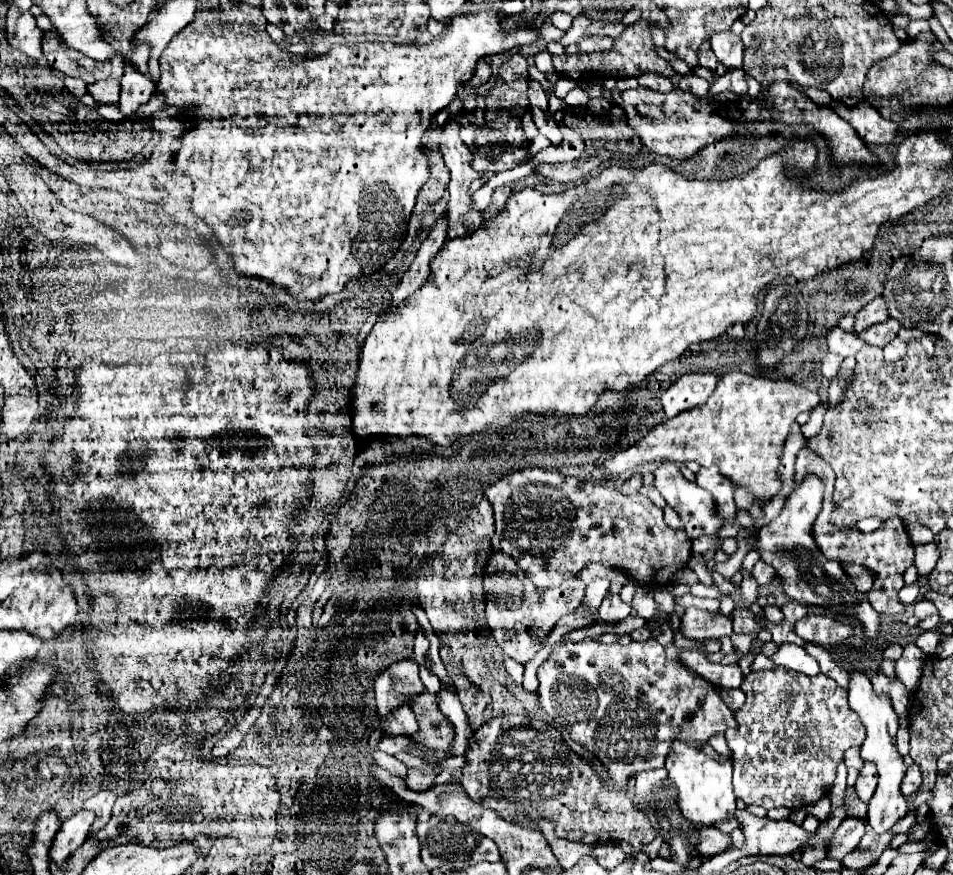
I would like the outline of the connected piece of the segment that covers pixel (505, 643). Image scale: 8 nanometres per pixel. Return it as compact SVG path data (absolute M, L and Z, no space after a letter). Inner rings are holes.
M494 551L490 559L492 563L488 565L488 573L484 577L488 627L492 629L492 635L502 651L525 667L540 650L538 643L542 637L548 637L558 619L572 613L580 605L586 587L578 574L574 579L564 581L562 589L536 589L528 583L512 557Z

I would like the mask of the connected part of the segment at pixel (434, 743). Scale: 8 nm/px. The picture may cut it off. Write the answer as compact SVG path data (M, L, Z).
M422 693L418 697L410 699L410 705L416 713L416 719L420 723L420 731L414 735L414 739L428 747L434 749L436 755L428 755L428 761L442 761L446 757L446 751L452 743L454 737L454 729L448 723L448 719L440 713L440 709L436 707L436 695L430 693Z

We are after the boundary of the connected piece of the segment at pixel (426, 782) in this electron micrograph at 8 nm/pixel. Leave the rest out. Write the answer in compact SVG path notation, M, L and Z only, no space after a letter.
M410 769L408 771L408 787L412 787L412 789L426 789L426 787L432 785L434 775L436 773L432 773L432 775L414 775L414 771Z

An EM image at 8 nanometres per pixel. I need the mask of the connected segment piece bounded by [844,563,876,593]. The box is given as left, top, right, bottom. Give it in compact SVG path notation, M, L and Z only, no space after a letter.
M848 563L848 565L844 565L844 571L860 593L868 593L872 589L872 583L876 581L876 575L872 575L872 571L868 571L864 567L856 567L856 565Z

